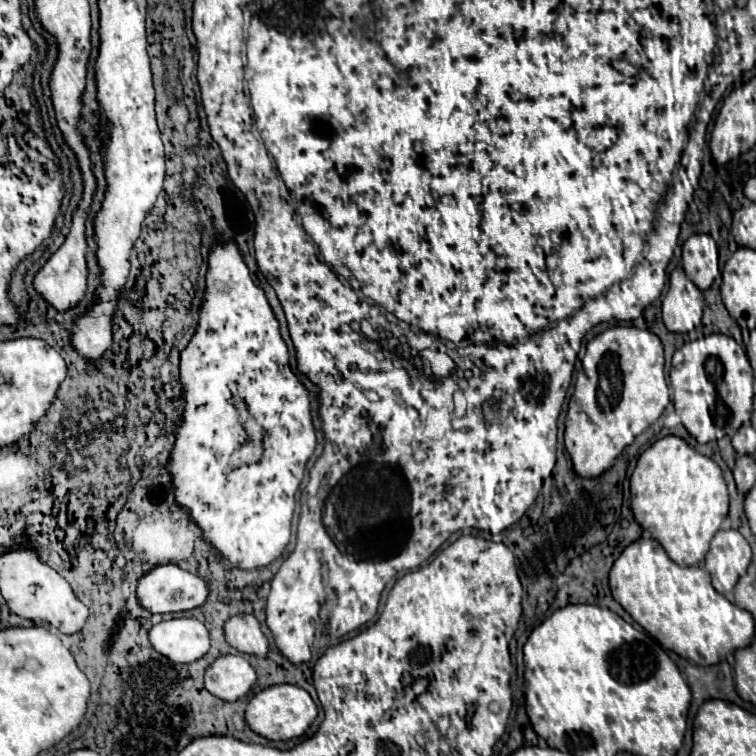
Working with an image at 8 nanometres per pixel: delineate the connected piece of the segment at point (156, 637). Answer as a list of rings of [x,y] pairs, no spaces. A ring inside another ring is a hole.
[[[172,618],[150,628],[150,644],[156,652],[176,664],[188,664],[202,658],[210,648],[210,636],[196,618]]]

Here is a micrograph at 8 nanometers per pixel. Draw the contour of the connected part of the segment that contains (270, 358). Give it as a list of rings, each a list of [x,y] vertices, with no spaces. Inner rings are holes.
[[[216,240],[210,248],[210,254],[208,254],[208,272],[206,272],[206,292],[204,292],[204,300],[202,304],[198,306],[198,326],[196,326],[196,332],[192,336],[192,340],[188,342],[188,346],[180,352],[180,382],[182,382],[182,392],[180,392],[180,400],[184,402],[184,414],[182,414],[182,420],[180,424],[174,428],[174,446],[170,450],[170,458],[168,458],[168,464],[170,464],[170,472],[172,472],[172,488],[174,488],[174,496],[176,496],[176,506],[184,508],[190,516],[190,520],[196,522],[196,526],[202,530],[202,536],[204,540],[216,548],[220,552],[222,558],[226,558],[234,568],[242,568],[242,570],[254,570],[254,568],[260,568],[260,566],[268,566],[270,562],[274,562],[278,556],[282,556],[284,548],[288,546],[290,542],[290,526],[292,526],[292,514],[294,514],[294,506],[296,506],[296,500],[294,500],[294,494],[300,486],[300,482],[305,475],[306,464],[308,458],[314,454],[314,448],[316,448],[316,432],[314,432],[314,424],[312,424],[312,414],[310,414],[310,396],[308,396],[308,390],[306,386],[298,380],[298,376],[292,372],[290,368],[290,354],[288,354],[288,348],[280,336],[280,326],[278,326],[278,320],[268,304],[268,298],[264,294],[264,290],[260,286],[256,286],[250,278],[250,270],[240,254],[240,248],[234,240]],[[232,386],[238,388],[238,396],[248,404],[248,410],[250,414],[268,430],[266,438],[264,438],[264,456],[258,464],[254,466],[242,466],[242,468],[236,468],[232,472],[226,474],[226,468],[228,468],[228,460],[232,456],[232,452],[242,446],[246,440],[248,440],[248,434],[244,430],[244,424],[240,420],[240,412],[238,408],[234,406],[234,400],[232,400],[232,392],[230,388]]]

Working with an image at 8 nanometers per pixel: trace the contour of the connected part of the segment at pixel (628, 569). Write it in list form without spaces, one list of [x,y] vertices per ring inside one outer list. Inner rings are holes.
[[[640,538],[624,548],[610,568],[610,590],[614,600],[638,622],[662,648],[676,652],[698,666],[712,666],[728,652],[744,648],[754,636],[750,612],[728,602],[710,584],[700,566],[678,566],[652,538]]]

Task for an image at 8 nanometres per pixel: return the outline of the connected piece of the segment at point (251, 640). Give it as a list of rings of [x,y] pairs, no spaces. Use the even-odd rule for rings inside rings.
[[[238,614],[226,620],[224,636],[226,636],[226,642],[238,652],[246,652],[254,656],[268,654],[268,640],[262,634],[260,624],[252,614]]]

